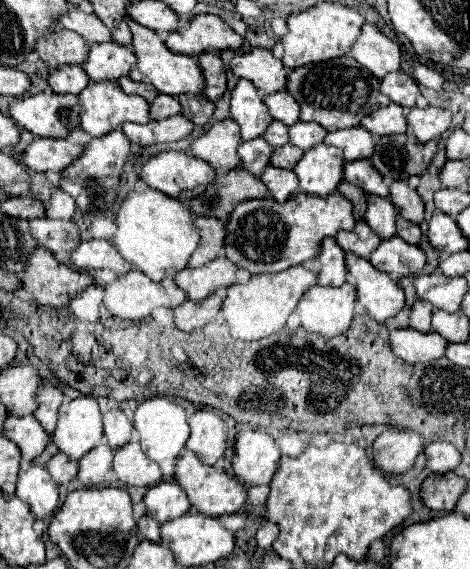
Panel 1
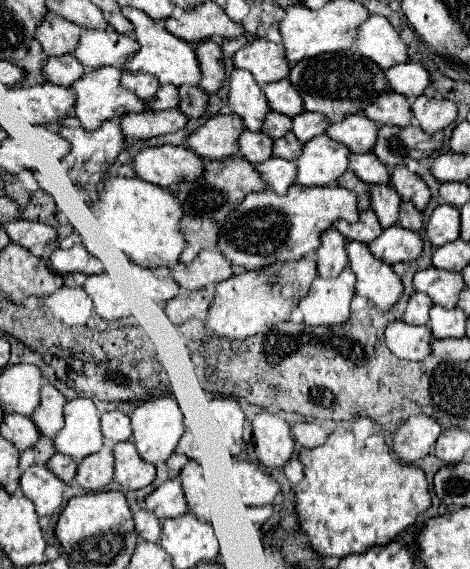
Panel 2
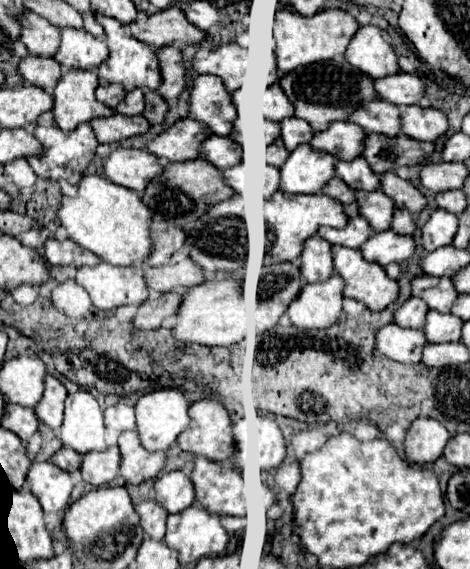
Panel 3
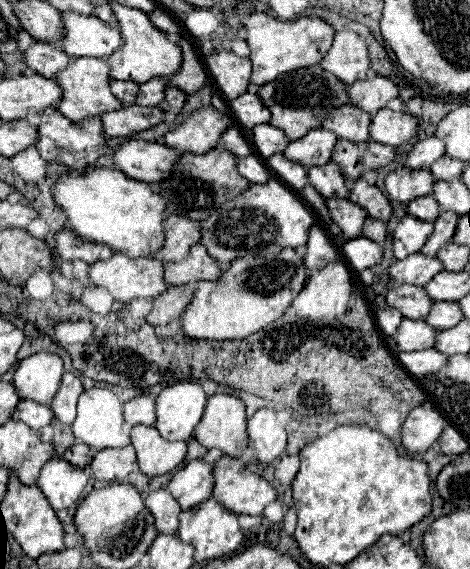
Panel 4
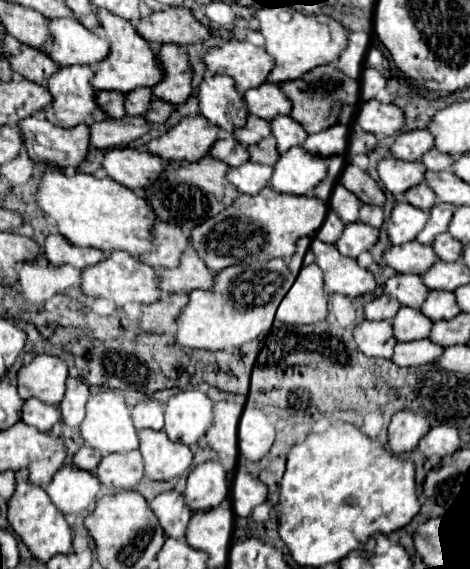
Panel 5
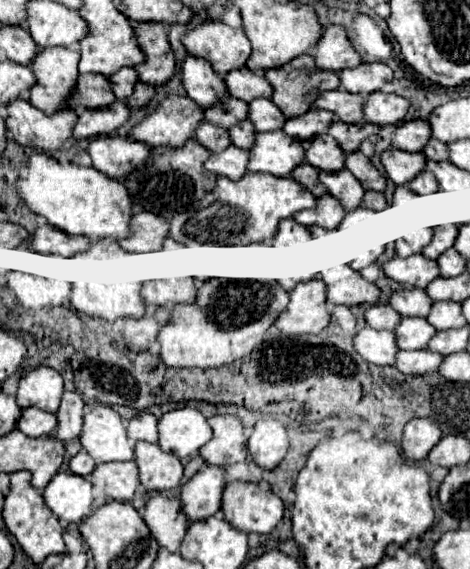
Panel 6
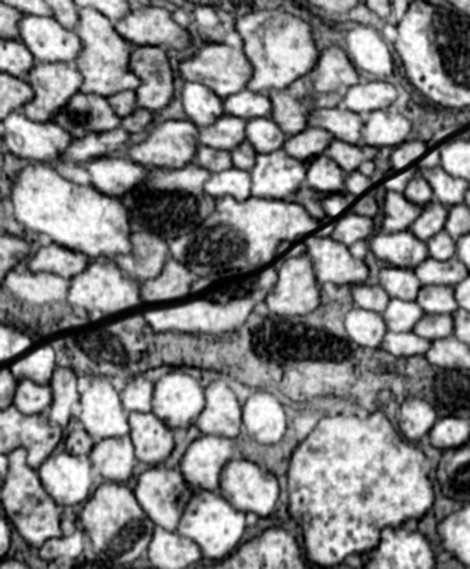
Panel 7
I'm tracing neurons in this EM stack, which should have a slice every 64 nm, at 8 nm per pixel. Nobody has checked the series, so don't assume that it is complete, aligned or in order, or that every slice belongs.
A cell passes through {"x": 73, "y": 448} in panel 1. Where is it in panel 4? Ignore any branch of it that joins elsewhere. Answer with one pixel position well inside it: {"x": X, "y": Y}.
{"x": 100, "y": 425}

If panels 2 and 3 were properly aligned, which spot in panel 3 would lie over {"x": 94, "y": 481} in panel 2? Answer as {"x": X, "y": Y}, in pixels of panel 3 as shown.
{"x": 96, "y": 478}

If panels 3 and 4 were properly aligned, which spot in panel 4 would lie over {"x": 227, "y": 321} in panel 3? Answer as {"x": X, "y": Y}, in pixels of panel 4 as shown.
{"x": 244, "y": 313}

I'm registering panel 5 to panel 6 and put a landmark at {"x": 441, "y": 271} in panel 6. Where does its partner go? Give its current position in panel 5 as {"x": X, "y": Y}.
{"x": 430, "y": 257}

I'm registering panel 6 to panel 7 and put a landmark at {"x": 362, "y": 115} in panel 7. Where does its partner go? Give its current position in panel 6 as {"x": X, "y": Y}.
{"x": 356, "y": 95}

